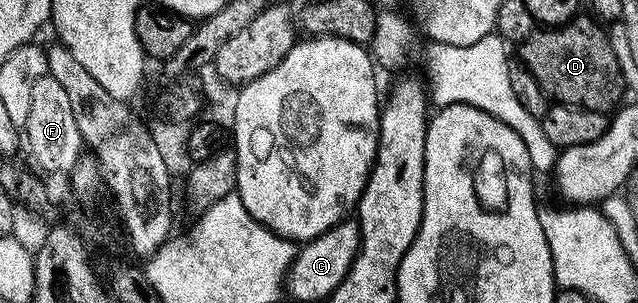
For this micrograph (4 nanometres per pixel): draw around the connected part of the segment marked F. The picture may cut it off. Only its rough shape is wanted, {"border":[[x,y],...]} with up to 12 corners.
{"border":[[33,85],[25,147],[40,172],[70,173],[85,151],[69,96]]}

